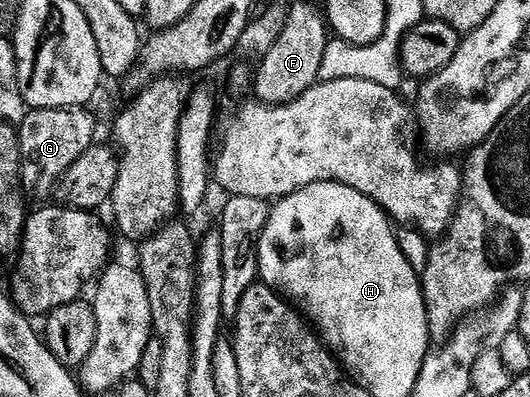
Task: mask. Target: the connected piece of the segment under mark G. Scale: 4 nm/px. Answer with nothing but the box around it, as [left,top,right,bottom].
[17,108,95,200]

